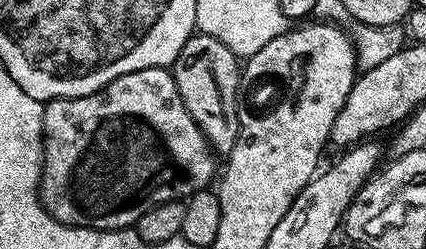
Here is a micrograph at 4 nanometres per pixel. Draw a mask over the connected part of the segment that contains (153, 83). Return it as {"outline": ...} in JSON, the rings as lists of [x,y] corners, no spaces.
{"outline":[[[167,68],[130,71],[126,75],[114,79],[106,87],[85,97],[60,97],[57,101],[49,101],[44,105],[44,166],[40,176],[40,201],[46,207],[48,214],[64,225],[76,225],[79,229],[127,230],[129,227],[135,226],[137,219],[146,215],[146,211],[167,201],[184,201],[198,190],[209,188],[217,173],[217,158],[214,156],[212,148],[209,147],[208,140],[204,138],[202,131],[194,123],[194,119],[190,119],[190,111],[186,111],[186,107],[178,95],[178,87]]]}

